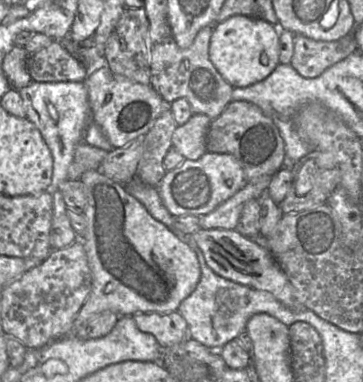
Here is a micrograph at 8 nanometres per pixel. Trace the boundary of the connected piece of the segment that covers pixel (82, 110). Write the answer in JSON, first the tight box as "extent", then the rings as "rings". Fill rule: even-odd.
{"extent":[18,81,92,194],"rings":[[[31,81],[18,89],[26,111],[26,117],[40,131],[53,158],[51,183],[46,190],[50,194],[67,180],[68,168],[73,160],[76,146],[84,141],[84,134],[92,123],[87,89],[84,82],[37,82]]]}

